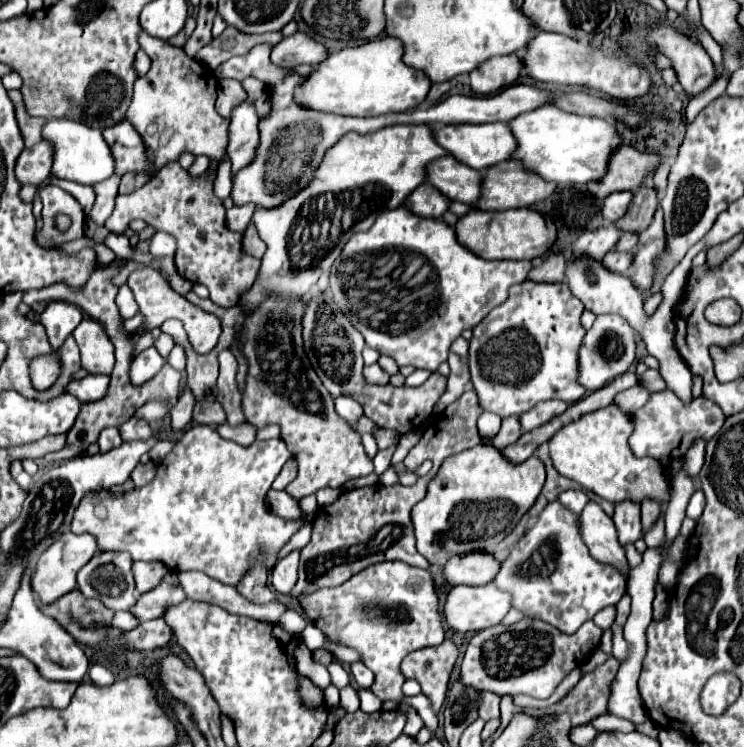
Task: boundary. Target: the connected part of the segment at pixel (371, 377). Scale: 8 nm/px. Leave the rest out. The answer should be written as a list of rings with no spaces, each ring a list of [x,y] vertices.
[[[378,364],[372,366],[364,366],[364,380],[368,384],[388,384],[388,374],[384,370],[380,370]]]

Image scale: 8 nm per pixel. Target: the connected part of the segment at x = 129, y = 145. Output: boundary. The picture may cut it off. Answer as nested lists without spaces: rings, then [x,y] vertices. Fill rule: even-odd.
[[[120,122],[102,132],[104,140],[112,150],[112,158],[116,158],[114,174],[124,176],[126,172],[150,172],[150,162],[144,154],[144,142],[136,130],[126,122]]]

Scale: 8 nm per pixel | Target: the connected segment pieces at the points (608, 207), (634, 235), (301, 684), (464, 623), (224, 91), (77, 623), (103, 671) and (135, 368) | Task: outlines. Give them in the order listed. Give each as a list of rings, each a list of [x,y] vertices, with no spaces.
[[[622,190],[622,192],[614,192],[614,194],[608,194],[604,198],[604,204],[602,204],[602,216],[606,222],[616,222],[624,216],[624,210],[628,208],[628,202],[630,202],[632,194],[628,190]]]
[[[624,232],[618,246],[616,246],[616,250],[630,250],[636,244],[638,244],[638,232]]]
[[[298,676],[298,692],[302,694],[300,698],[304,698],[308,702],[308,706],[312,706],[312,708],[324,706],[324,692],[322,692],[322,688],[318,688],[316,684],[312,684],[304,676]]]
[[[454,586],[446,594],[444,620],[458,632],[480,632],[496,626],[510,610],[508,594],[500,594],[496,586]]]
[[[222,80],[218,85],[216,110],[224,118],[232,118],[232,110],[248,100],[242,84],[238,80]]]
[[[76,588],[48,606],[40,606],[40,610],[56,618],[60,626],[64,626],[78,642],[96,646],[100,650],[110,650],[106,628],[112,620],[112,610],[106,608],[100,600],[86,600]]]
[[[92,664],[92,666],[90,666],[88,678],[90,678],[96,686],[110,686],[110,684],[116,680],[116,676],[114,676],[108,668],[104,668],[104,666],[100,666],[100,664]]]
[[[151,346],[150,351],[142,351],[132,360],[130,382],[134,382],[134,384],[148,382],[150,378],[154,378],[160,372],[160,368],[164,364],[166,364],[164,358],[158,354],[158,350],[154,346]]]

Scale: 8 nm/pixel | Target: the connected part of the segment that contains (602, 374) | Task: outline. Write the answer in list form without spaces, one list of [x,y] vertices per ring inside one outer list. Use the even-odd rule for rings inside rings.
[[[598,316],[594,326],[586,332],[582,348],[580,348],[580,384],[588,388],[588,392],[600,390],[616,376],[624,374],[634,362],[634,328],[620,316]]]

